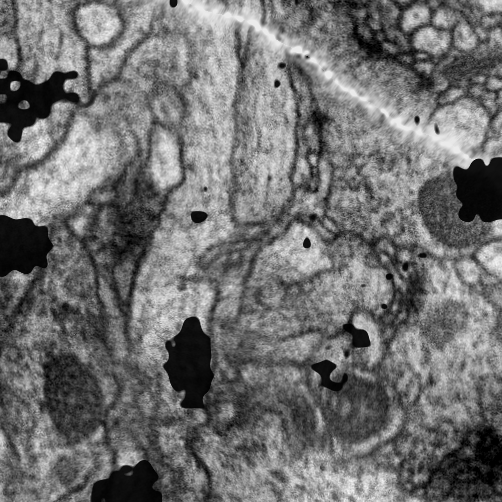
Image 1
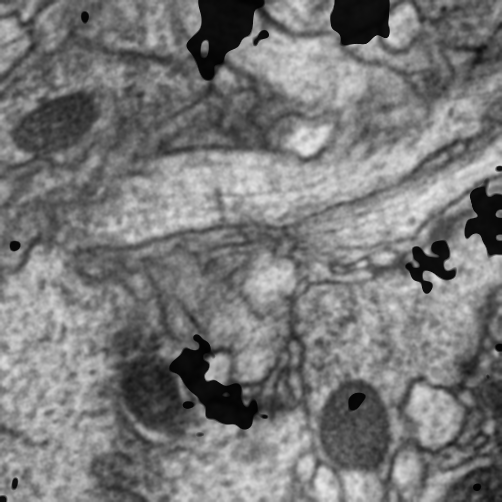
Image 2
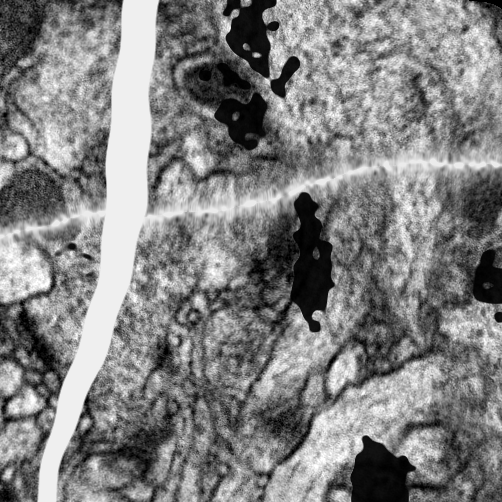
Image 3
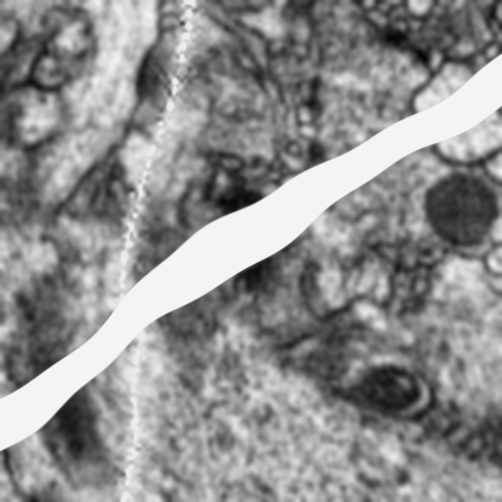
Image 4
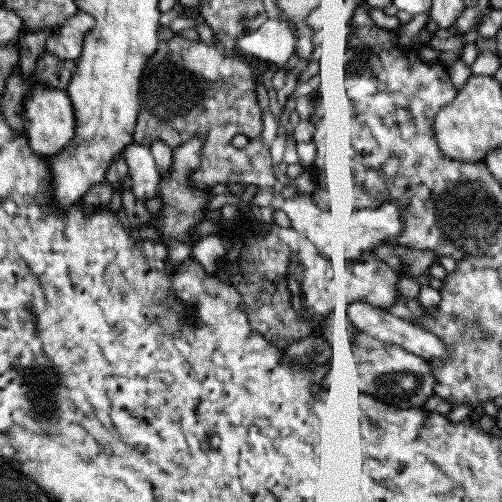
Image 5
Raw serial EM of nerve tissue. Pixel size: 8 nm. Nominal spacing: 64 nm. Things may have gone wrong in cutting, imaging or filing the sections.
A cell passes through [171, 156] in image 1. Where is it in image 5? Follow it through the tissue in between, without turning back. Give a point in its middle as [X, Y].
[142, 170]

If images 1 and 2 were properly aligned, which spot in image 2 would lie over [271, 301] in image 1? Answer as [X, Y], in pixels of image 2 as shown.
[210, 274]

